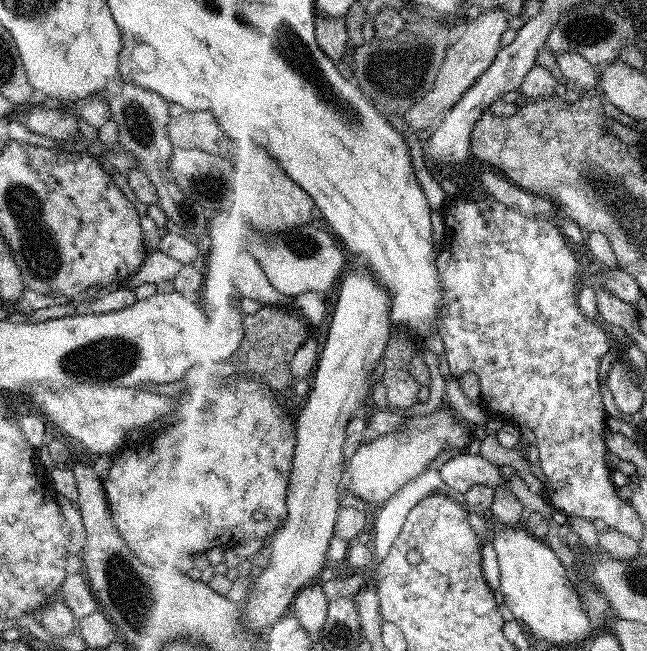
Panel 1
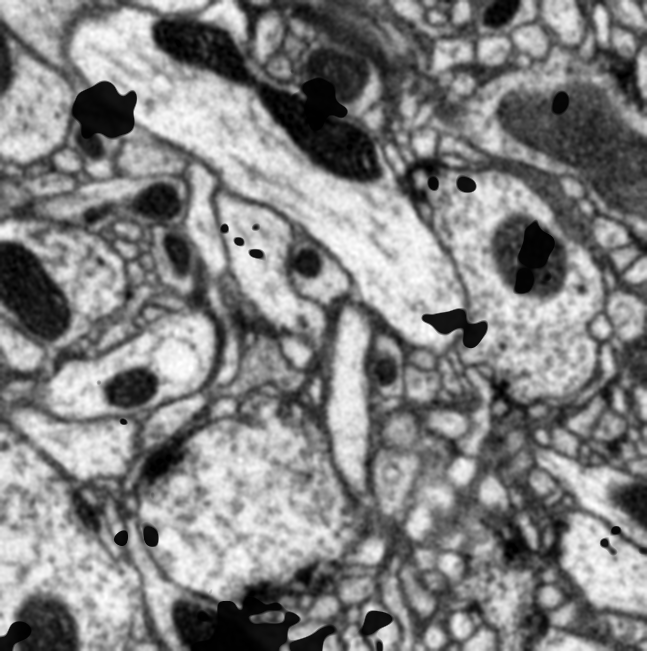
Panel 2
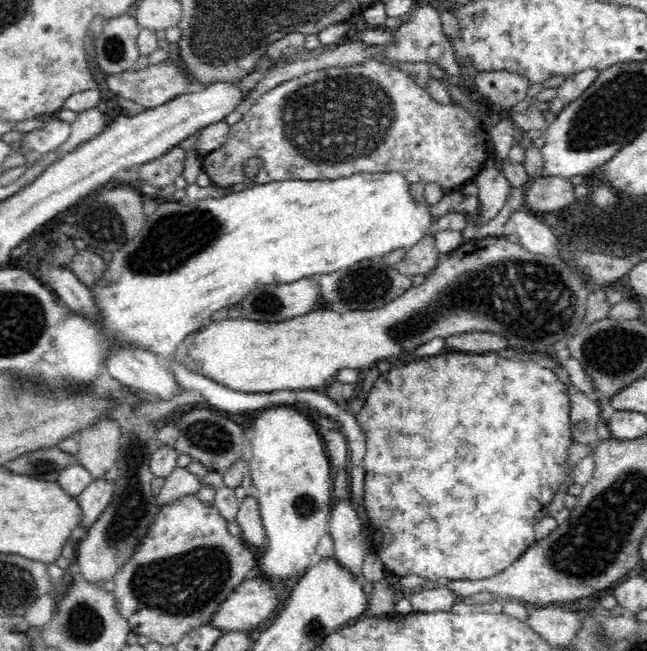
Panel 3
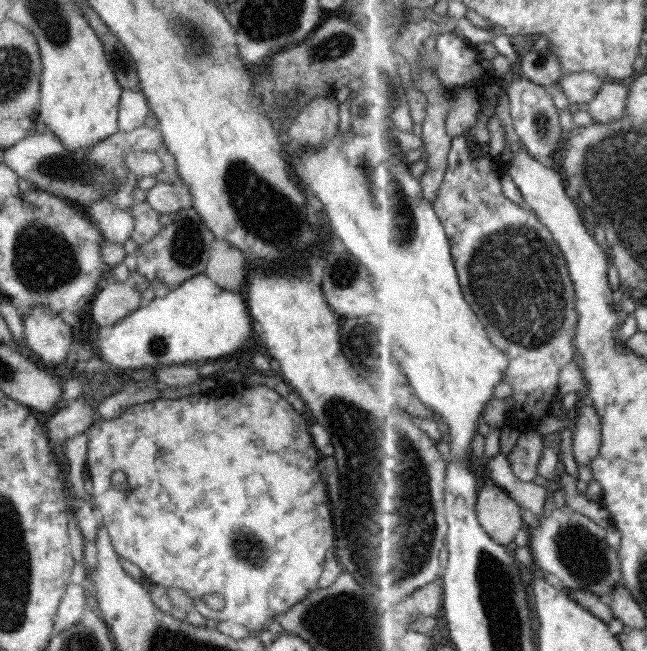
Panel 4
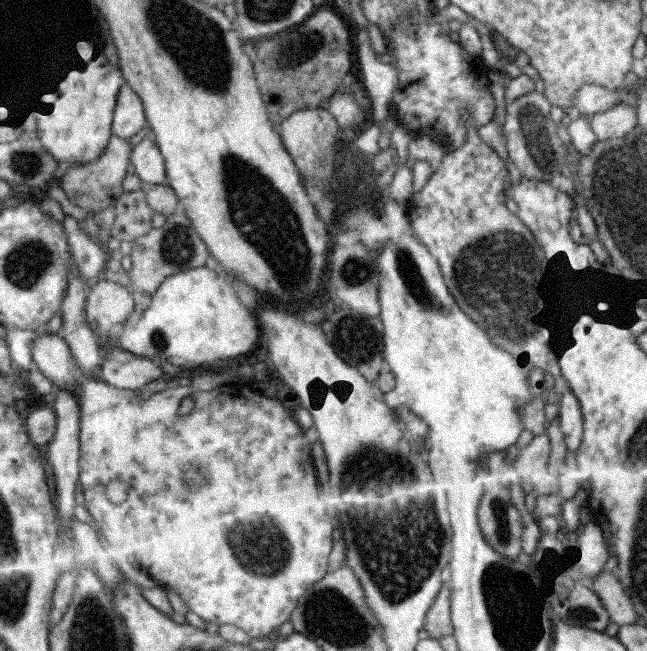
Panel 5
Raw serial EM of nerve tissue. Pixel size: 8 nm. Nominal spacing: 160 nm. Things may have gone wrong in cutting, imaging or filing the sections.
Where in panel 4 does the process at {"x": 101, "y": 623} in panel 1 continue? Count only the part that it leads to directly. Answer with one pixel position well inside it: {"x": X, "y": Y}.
{"x": 72, "y": 607}

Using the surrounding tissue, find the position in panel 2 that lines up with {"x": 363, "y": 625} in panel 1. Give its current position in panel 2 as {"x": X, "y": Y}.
{"x": 424, "y": 619}

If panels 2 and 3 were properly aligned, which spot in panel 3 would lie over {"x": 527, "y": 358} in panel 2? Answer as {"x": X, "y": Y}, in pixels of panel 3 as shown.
{"x": 435, "y": 152}

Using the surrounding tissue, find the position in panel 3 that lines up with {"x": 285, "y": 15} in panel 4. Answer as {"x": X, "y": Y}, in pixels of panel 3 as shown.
{"x": 6, "y": 299}

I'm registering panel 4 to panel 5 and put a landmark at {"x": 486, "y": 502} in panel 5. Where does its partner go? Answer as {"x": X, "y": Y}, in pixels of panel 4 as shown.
{"x": 479, "y": 498}

